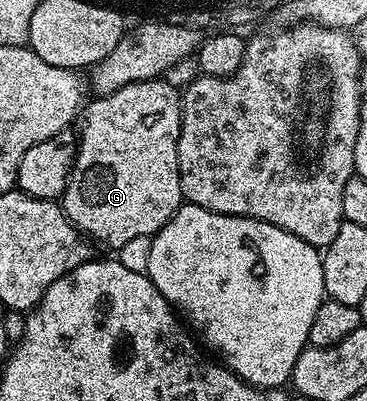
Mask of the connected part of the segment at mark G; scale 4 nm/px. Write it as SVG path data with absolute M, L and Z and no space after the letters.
M139 81L113 93L96 95L83 106L78 117L76 161L62 198L64 213L93 242L120 249L139 237L151 238L182 204L178 167L181 94L169 81Z

